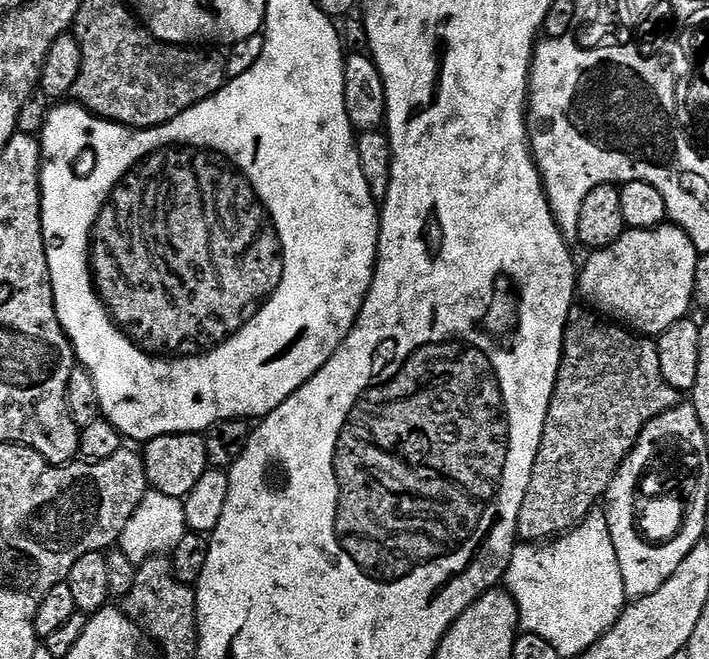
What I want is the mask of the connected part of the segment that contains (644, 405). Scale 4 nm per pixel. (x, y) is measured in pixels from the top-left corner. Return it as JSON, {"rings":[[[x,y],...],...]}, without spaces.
{"rings":[[[577,307],[573,311],[564,330],[564,357],[560,360],[556,389],[550,402],[538,458],[527,477],[527,492],[520,510],[518,536],[524,542],[544,542],[563,534],[575,528],[597,507],[596,499],[599,501],[605,495],[615,472],[636,444],[640,432],[649,419],[660,415],[660,403],[670,395],[658,358],[657,341],[637,334],[623,323],[603,320],[595,316],[600,314],[584,308]]]}

